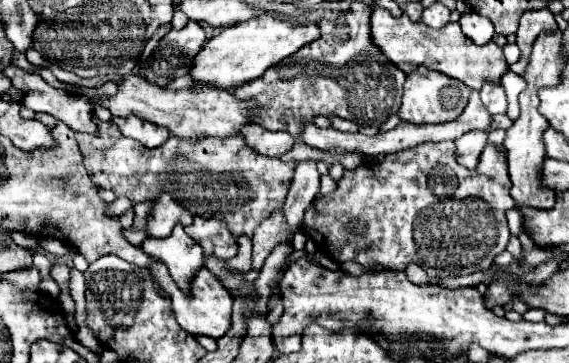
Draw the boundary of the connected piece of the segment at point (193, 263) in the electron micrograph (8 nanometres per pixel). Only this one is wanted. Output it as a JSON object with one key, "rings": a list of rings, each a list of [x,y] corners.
{"rings":[[[183,228],[173,230],[173,236],[169,236],[169,240],[145,238],[139,248],[149,256],[159,258],[169,268],[169,274],[181,292],[191,296],[191,282],[203,268],[203,250],[185,234]]]}

